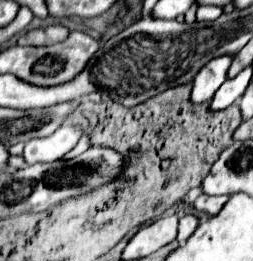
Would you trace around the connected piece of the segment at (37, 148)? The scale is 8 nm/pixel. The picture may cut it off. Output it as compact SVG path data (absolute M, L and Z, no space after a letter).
M61 126L51 136L33 138L23 148L23 158L27 164L37 162L55 162L63 154L67 154L81 138L81 128L77 126Z

